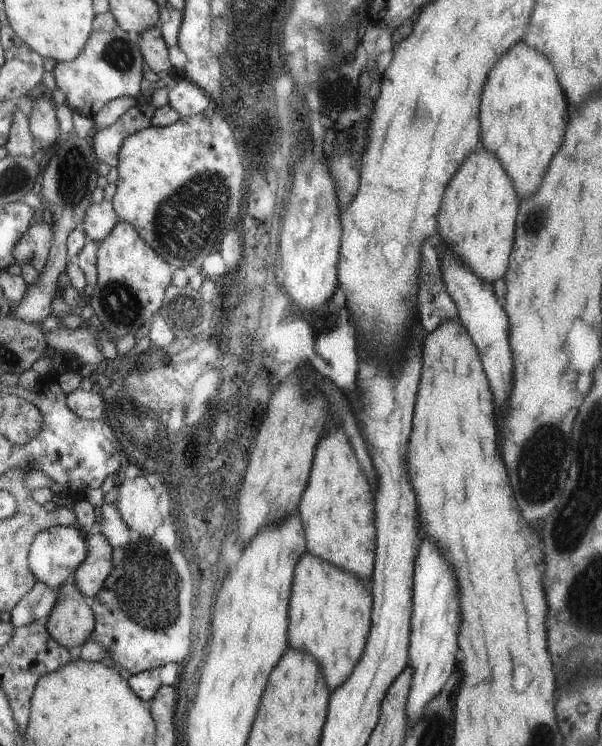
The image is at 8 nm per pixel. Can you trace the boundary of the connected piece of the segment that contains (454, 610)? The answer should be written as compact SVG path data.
M426 536L422 538L419 554L415 562L415 596L414 612L411 624L411 645L408 649L407 666L412 666L412 688L408 694L407 730L411 730L422 718L424 708L432 698L438 696L446 680L456 668L456 634L460 624L460 612L456 604L456 580L452 576L452 570L444 562L440 550L432 540Z

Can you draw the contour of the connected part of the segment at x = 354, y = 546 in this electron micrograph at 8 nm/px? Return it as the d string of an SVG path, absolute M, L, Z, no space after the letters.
M339 427L328 430L328 436L324 434L315 451L315 468L311 470L310 484L296 510L296 514L303 520L304 531L308 530L308 552L312 556L324 558L326 562L332 562L332 566L340 566L342 570L356 574L360 580L372 578L374 552L376 552L374 498L370 494L372 486L368 486L366 478L368 476L364 474L363 464L356 458L355 448L348 434L344 434L344 430Z

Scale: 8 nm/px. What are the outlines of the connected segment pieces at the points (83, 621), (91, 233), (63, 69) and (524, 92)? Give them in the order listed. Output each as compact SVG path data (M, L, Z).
M69 580L59 588L54 610L45 620L47 630L60 646L68 650L86 644L94 630L94 613L86 604L84 594Z
M112 201L92 204L80 227L88 241L102 242L119 221Z
M108 11L96 15L96 34L91 34L87 44L75 60L57 61L53 74L58 88L66 95L65 102L74 112L93 118L110 100L121 96L136 97L142 82L142 54L134 38L116 22Z
M518 42L516 46L512 46L512 50L508 50L508 54L500 58L500 66L492 70L492 78L488 78L488 86L484 86L484 114L480 114L480 122L484 122L484 130L480 130L480 136L482 136L482 146L490 154L496 154L500 162L504 162L504 170L508 170L508 176L512 178L512 182L516 182L516 192L520 194L522 200L536 194L552 156L562 146L566 136L566 126L568 126L568 122L564 120L566 112L568 112L566 100L556 80L552 64L542 54L538 54L532 46L528 48L526 42Z

